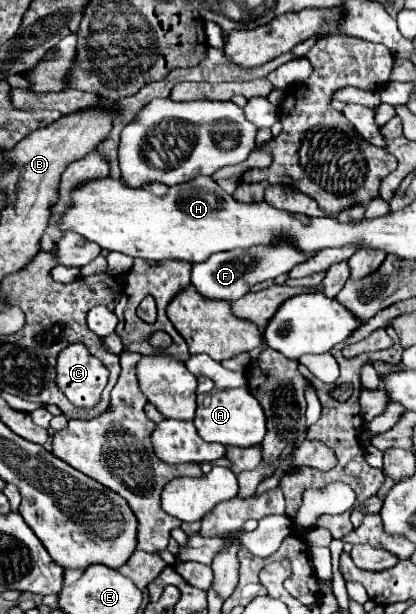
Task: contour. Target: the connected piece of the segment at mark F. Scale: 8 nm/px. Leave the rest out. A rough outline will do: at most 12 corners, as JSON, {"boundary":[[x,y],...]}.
{"boundary":[[290,246],[230,250],[192,264],[204,298],[238,300],[290,272]]}

